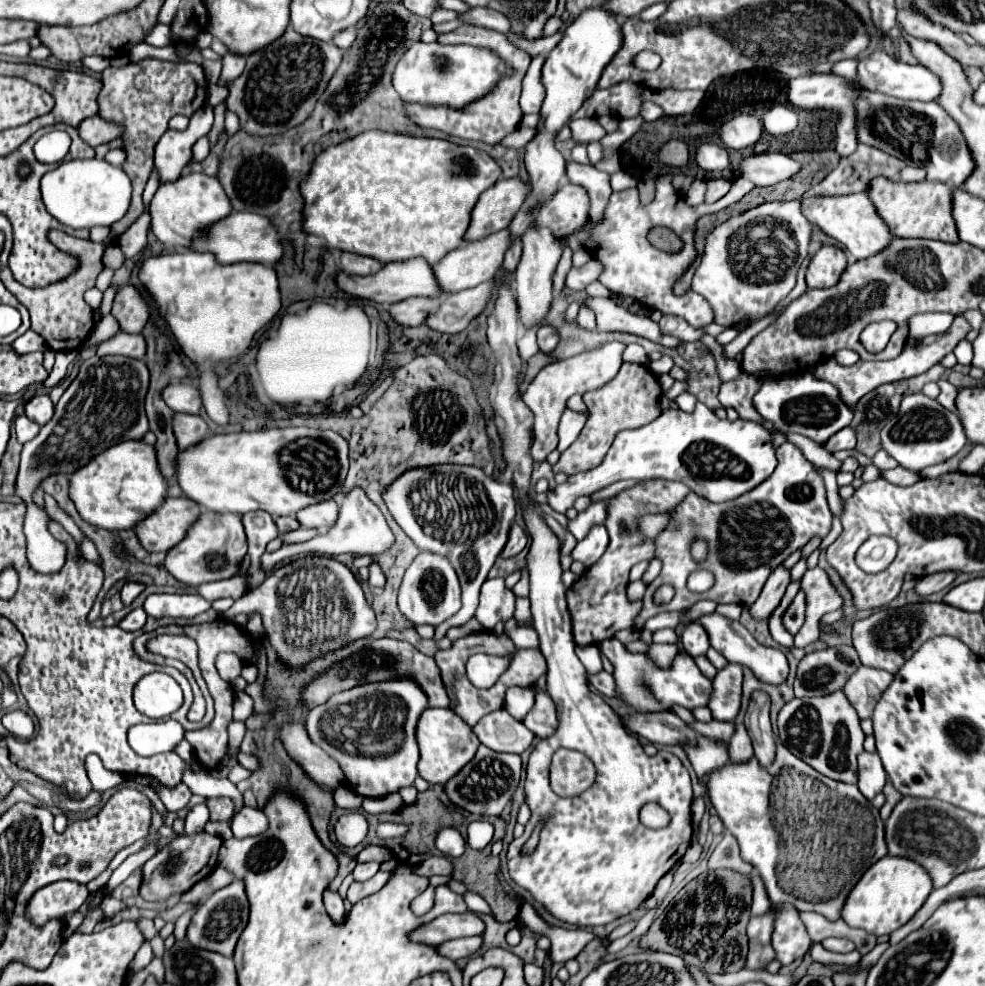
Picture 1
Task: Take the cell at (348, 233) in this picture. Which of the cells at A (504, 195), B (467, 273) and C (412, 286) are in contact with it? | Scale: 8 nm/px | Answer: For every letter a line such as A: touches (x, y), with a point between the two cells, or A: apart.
A: touches (474, 206)
B: touches (447, 253)
C: touches (410, 258)

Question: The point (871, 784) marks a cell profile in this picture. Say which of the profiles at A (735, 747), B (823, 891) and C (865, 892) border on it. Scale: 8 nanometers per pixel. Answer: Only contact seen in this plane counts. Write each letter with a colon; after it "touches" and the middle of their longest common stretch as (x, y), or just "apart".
A: apart
B: touches (863, 794)
C: apart

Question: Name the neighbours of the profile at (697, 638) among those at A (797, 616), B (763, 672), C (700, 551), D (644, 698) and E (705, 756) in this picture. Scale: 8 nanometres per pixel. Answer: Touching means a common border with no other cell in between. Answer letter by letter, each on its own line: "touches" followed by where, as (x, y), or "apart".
A: apart
B: touches (705, 632)
C: apart
D: touches (689, 653)
E: apart

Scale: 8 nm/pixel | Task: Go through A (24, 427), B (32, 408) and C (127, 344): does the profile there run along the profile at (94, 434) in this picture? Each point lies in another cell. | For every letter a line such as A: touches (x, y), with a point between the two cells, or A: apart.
A: touches (33, 437)
B: touches (50, 418)
C: touches (122, 355)

